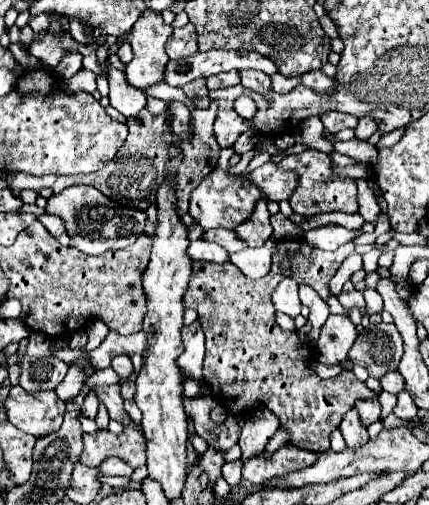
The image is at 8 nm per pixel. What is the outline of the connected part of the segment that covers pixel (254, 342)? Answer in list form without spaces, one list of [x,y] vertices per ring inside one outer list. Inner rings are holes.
[[[297,245],[297,251],[277,247],[273,251],[271,271],[265,279],[257,281],[247,279],[233,263],[215,265],[193,261],[193,273],[183,297],[183,305],[193,307],[201,317],[207,349],[203,379],[211,395],[219,399],[225,409],[241,415],[261,405],[269,407],[279,417],[281,427],[291,431],[291,443],[315,453],[319,453],[319,449],[329,449],[329,433],[341,423],[341,417],[353,407],[353,401],[359,397],[373,397],[373,393],[351,371],[339,373],[329,381],[317,377],[311,369],[311,349],[305,343],[301,345],[296,332],[286,333],[275,323],[271,293],[289,273],[321,273],[321,299],[327,299],[331,277],[353,251],[353,245],[343,245],[335,253],[309,245]],[[313,263],[319,263],[321,269],[317,265],[317,269],[311,271],[309,265]]]

